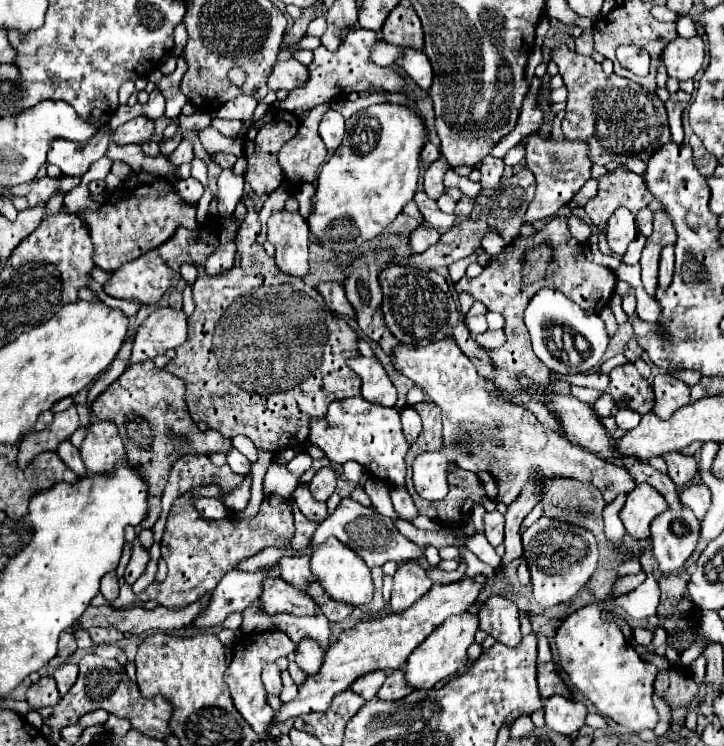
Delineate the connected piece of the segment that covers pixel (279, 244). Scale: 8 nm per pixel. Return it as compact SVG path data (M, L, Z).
M278 211L268 219L268 241L276 247L276 265L282 273L306 277L308 267L308 225L300 213Z

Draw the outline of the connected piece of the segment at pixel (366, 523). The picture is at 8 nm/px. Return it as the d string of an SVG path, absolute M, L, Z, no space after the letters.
M342 499L338 509L328 515L318 531L314 533L314 541L312 541L312 549L316 545L320 545L322 541L326 541L328 537L336 537L340 539L344 545L348 545L352 551L356 551L364 561L366 565L372 569L372 567L382 567L386 561L394 561L394 563L404 563L408 559L420 559L424 553L422 553L422 547L418 547L416 543L412 543L410 539L406 539L394 525L392 519L380 515L378 511L374 511L372 507L364 507L360 505L358 501L354 499Z

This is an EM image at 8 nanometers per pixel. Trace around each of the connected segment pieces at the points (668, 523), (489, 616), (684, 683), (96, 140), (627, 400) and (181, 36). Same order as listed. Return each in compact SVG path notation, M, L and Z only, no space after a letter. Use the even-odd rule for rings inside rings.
M682 507L678 511L664 511L652 521L652 553L658 571L670 575L690 559L700 537L700 521Z
M492 595L482 603L478 617L480 617L480 629L484 629L488 635L492 635L498 643L504 643L508 647L516 647L522 639L520 633L520 621L518 621L518 607L514 601Z
M674 667L668 673L658 673L654 689L656 689L658 697L666 697L668 705L672 707L674 721L678 725L682 725L686 705L690 703L692 695L698 691L698 685L694 683L694 679L690 679L690 675L686 671Z
M100 129L90 141L86 143L74 143L74 141L54 141L48 149L48 163L62 169L64 175L78 175L82 177L90 165L106 155L108 143L110 143L110 131L112 129Z
M624 363L610 371L608 391L616 399L618 409L628 407L638 411L640 415L652 413L654 409L652 383L636 371L634 363Z
M180 23L176 29L174 29L174 37L176 37L174 55L176 55L176 57L180 57L182 49L184 49L184 45L186 45L186 29L184 29L184 25L182 25L182 23Z

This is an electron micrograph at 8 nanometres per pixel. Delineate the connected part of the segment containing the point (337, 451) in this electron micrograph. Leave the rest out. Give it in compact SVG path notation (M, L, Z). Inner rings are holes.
M362 397L334 401L328 405L324 419L310 421L310 441L336 465L358 461L372 477L404 485L404 457L408 453L408 443L402 435L400 413L394 407L368 403Z

